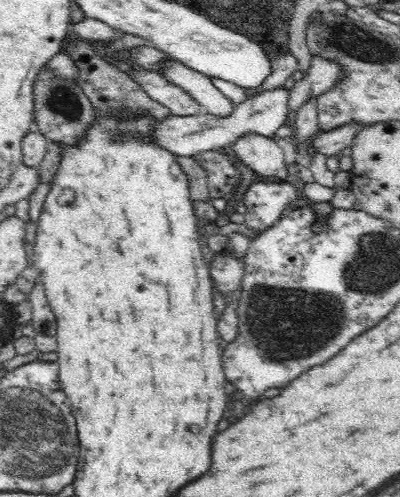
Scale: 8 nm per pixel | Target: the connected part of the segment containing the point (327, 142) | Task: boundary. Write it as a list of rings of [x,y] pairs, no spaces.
[[[353,122],[352,124],[343,124],[334,130],[326,132],[321,130],[316,136],[313,136],[313,147],[319,153],[325,154],[325,157],[333,154],[341,157],[341,154],[347,153],[360,126]]]

